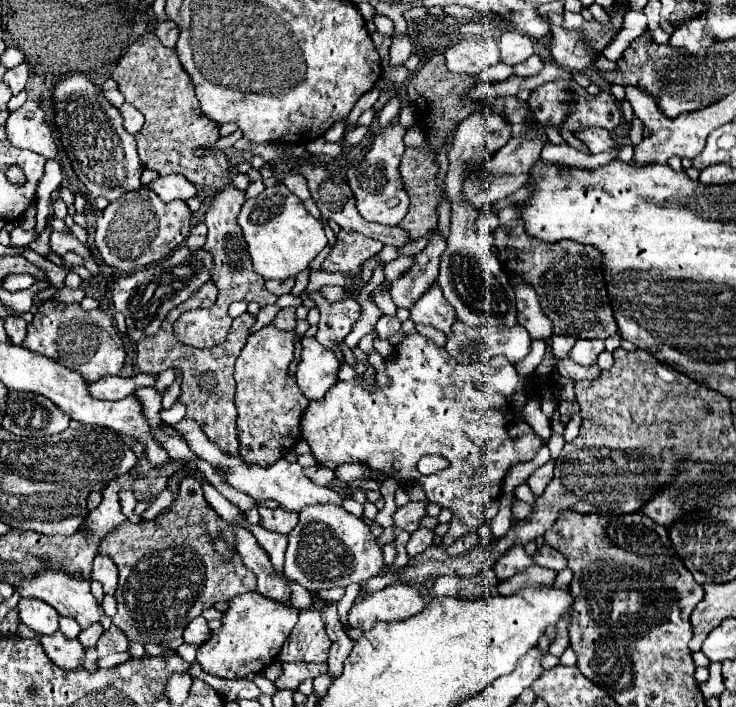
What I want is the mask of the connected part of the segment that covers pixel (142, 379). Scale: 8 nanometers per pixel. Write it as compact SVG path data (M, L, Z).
M140 373L132 379L122 379L122 377L102 377L100 381L94 381L88 385L88 393L94 399L104 399L104 401L120 401L128 395L134 393L134 387L142 387L142 385L154 385L156 383L156 375L150 373Z

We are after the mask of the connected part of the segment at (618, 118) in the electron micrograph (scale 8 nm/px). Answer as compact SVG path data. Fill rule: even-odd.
M552 81L544 83L542 87L534 89L528 97L528 105L532 113L536 113L536 119L542 125L556 125L566 129L580 129L580 125L594 125L608 131L614 131L622 123L622 111L618 101L602 91L598 95L588 95L584 87L580 87L576 81Z

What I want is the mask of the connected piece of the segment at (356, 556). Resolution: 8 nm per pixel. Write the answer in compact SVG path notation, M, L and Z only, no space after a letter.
M336 503L306 505L298 513L296 527L288 533L288 549L284 561L284 575L308 589L310 593L346 587L350 583L364 583L380 573L382 549L370 535L370 525L364 519L354 517Z

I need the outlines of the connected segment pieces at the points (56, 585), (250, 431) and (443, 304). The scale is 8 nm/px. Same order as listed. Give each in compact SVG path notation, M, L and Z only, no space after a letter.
M44 569L40 571L38 575L34 575L32 579L24 579L16 585L16 591L22 595L22 597L38 597L42 599L44 603L52 605L60 615L66 615L66 617L74 617L82 629L90 627L92 623L102 623L104 629L108 629L112 625L110 617L104 615L102 607L96 603L94 595L90 593L90 581L78 581L78 579L72 579L68 577L66 573L62 571L54 571L54 569Z
M272 323L264 325L258 333L250 335L238 361L236 361L236 373L234 379L238 383L238 391L236 391L236 407L238 407L238 441L240 441L240 457L244 457L244 461L252 461L256 465L272 465L276 459L282 459L294 445L296 441L300 441L300 417L304 415L304 409L308 407L308 399L300 393L298 385L294 383L296 379L292 379L288 375L288 365L294 357L294 339L298 339L296 331L282 331L276 329Z
M434 283L412 307L410 307L410 319L414 323L424 323L440 329L442 333L448 333L452 323L456 321L454 307L444 299L440 285Z

